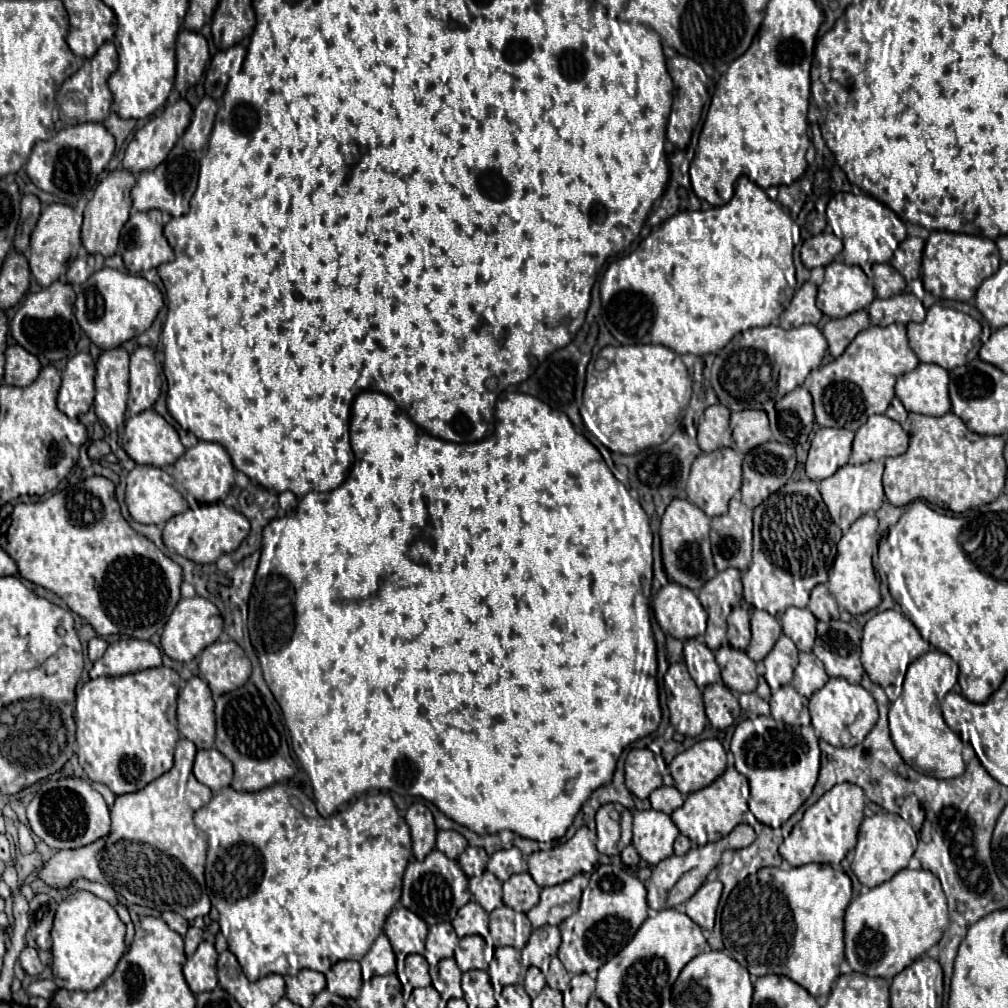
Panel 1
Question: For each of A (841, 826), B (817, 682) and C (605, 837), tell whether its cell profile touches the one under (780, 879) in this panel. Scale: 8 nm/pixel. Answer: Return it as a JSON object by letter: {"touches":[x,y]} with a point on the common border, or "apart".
{"A":{"touches":[815,862]},"B":"apart","C":"apart"}

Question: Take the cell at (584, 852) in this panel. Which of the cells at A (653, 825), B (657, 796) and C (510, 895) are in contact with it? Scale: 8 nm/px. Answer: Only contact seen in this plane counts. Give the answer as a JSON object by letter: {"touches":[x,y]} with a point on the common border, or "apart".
{"A":"apart","B":"apart","C":{"touches":[533,880]}}

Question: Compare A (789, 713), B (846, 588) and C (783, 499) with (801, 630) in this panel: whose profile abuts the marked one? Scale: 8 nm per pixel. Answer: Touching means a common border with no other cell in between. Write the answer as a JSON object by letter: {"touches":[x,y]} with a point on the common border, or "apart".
{"A":"apart","B":"apart","C":{"touches":[790,607]}}

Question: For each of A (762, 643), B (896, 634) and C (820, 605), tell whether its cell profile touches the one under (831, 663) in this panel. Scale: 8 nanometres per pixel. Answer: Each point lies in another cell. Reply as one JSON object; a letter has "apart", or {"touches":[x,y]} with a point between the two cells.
{"A":"apart","B":{"touches":[860,650]},"C":{"touches":[827,621]}}

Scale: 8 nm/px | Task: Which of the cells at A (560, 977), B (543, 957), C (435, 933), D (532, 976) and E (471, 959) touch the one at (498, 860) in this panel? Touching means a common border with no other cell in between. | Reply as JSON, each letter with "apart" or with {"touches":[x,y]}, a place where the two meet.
{"A":"apart","B":"apart","C":"apart","D":"apart","E":"apart"}

